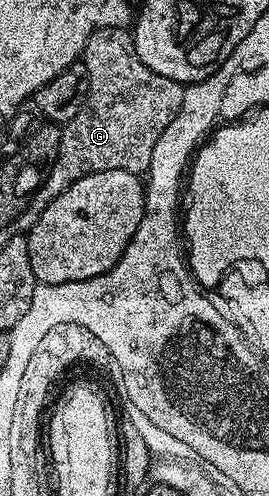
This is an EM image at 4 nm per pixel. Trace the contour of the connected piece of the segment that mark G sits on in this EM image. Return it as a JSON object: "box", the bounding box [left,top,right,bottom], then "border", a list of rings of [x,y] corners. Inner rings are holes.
{"box":[48,27,184,193],"border":[[[99,27],[88,39],[86,49],[80,58],[81,64],[86,66],[90,82],[88,95],[82,110],[61,126],[62,138],[56,159],[48,170],[49,176],[54,177],[54,193],[62,193],[76,179],[89,173],[100,171],[116,171],[127,169],[129,173],[145,174],[152,163],[152,151],[158,142],[158,136],[168,127],[168,123],[180,111],[182,91],[184,86],[179,81],[168,79],[164,75],[156,75],[136,55],[134,39],[130,29],[120,27]]]}

